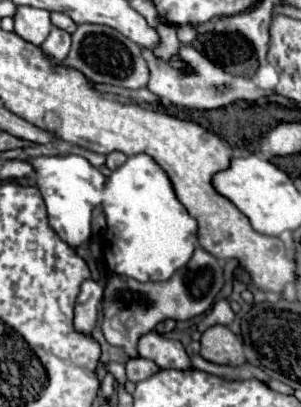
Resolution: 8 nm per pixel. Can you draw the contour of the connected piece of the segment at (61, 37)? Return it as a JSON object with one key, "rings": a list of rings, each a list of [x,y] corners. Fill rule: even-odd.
{"rings":[[[52,27],[48,39],[40,47],[50,59],[64,61],[64,57],[68,57],[68,49],[70,49],[70,33],[66,33],[64,29]]]}

